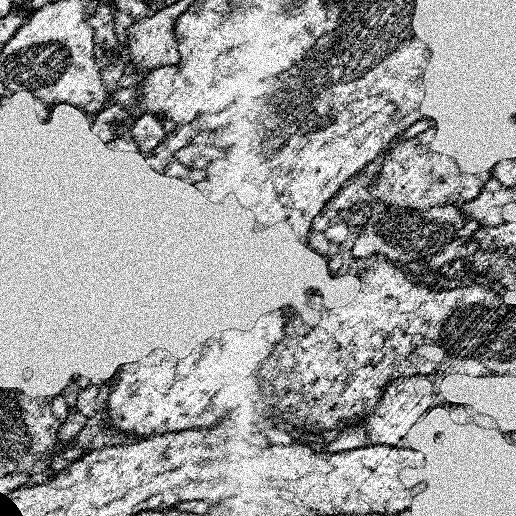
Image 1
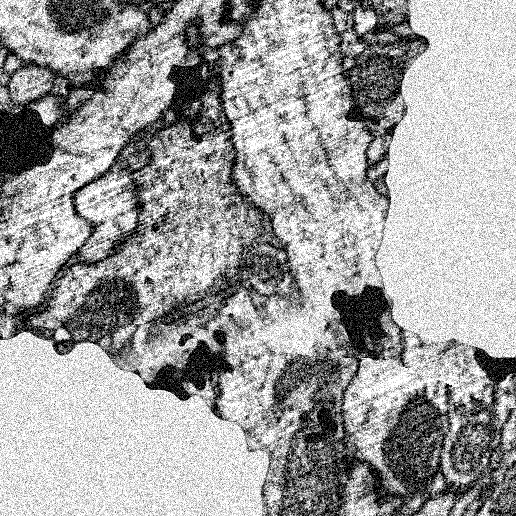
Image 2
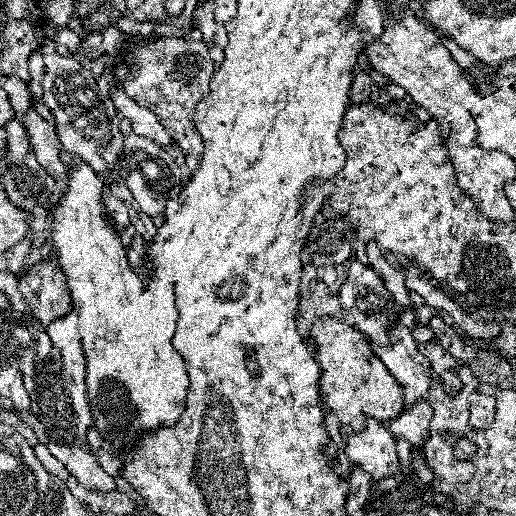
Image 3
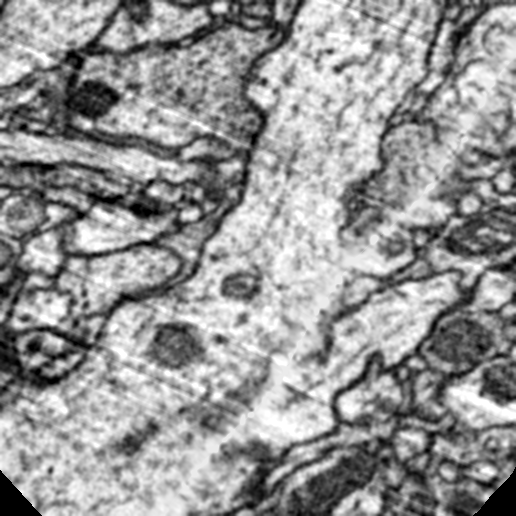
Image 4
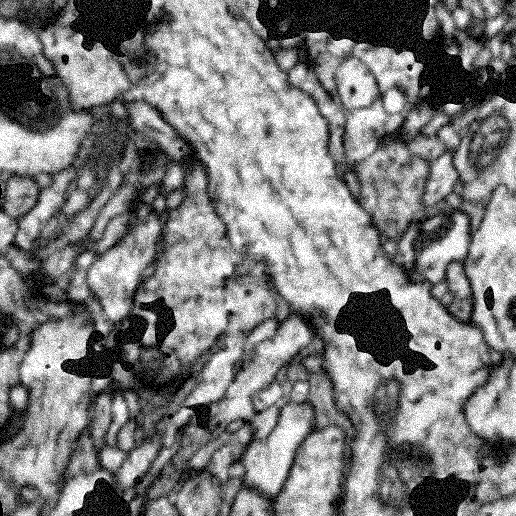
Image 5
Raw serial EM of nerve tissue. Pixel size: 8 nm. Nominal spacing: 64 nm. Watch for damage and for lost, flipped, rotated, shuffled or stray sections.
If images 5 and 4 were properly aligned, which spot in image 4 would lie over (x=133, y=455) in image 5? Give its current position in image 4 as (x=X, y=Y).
(x=14, y=137)

